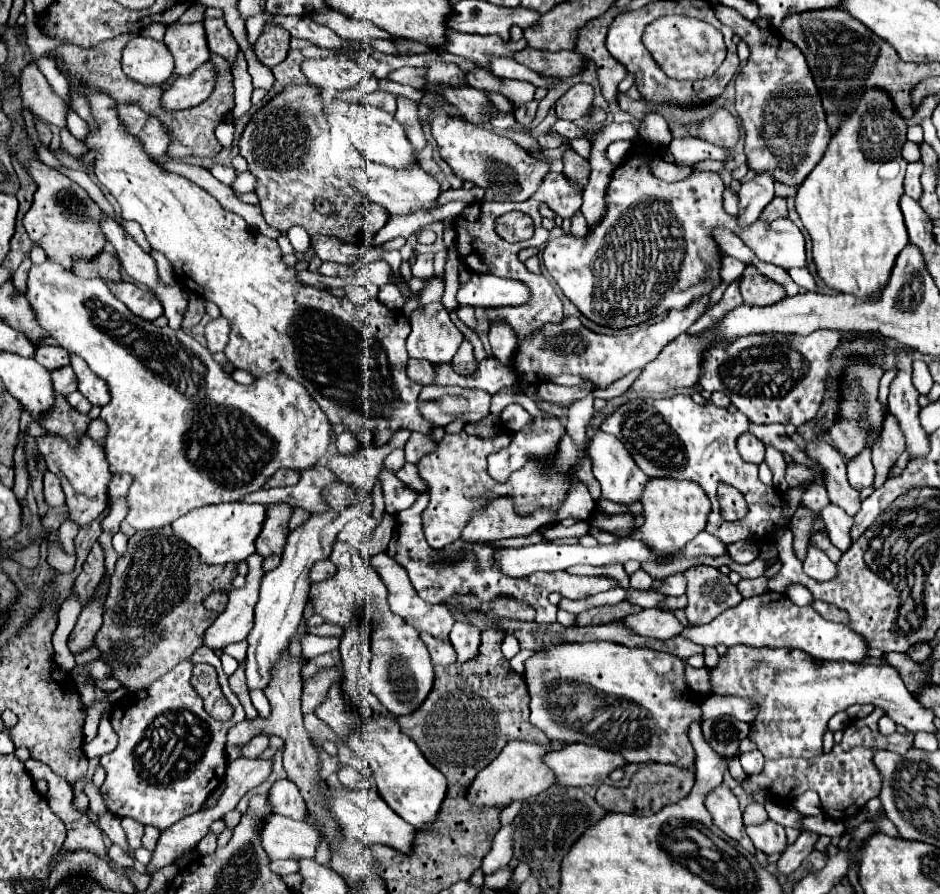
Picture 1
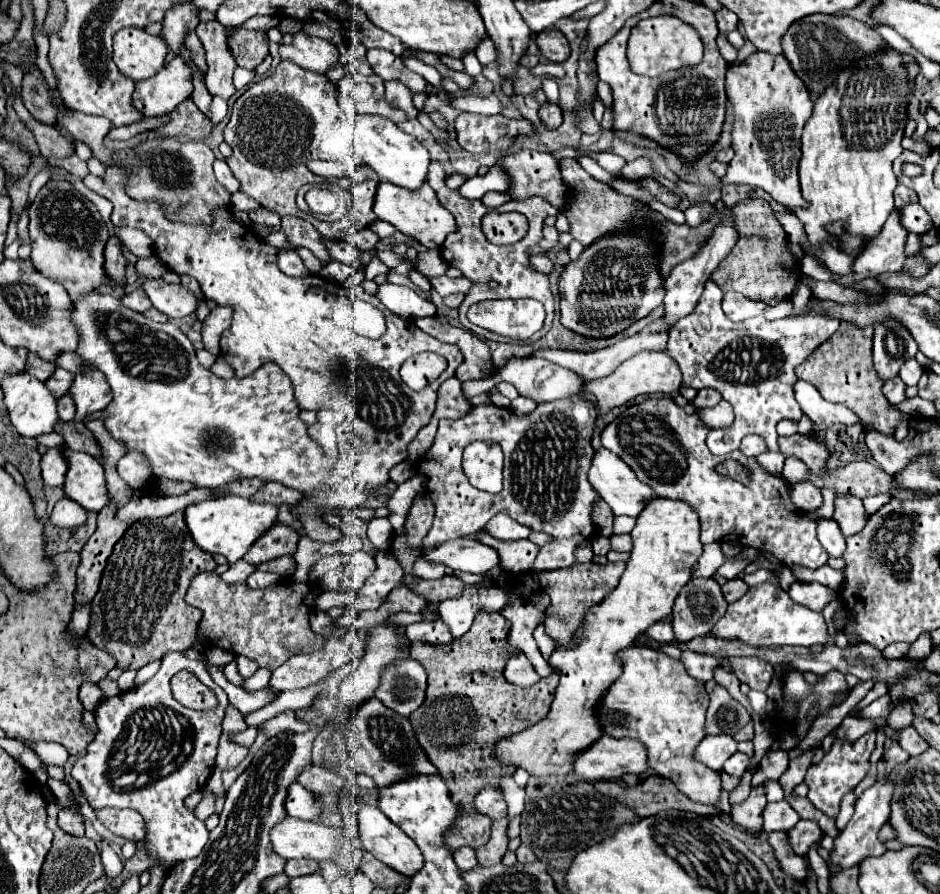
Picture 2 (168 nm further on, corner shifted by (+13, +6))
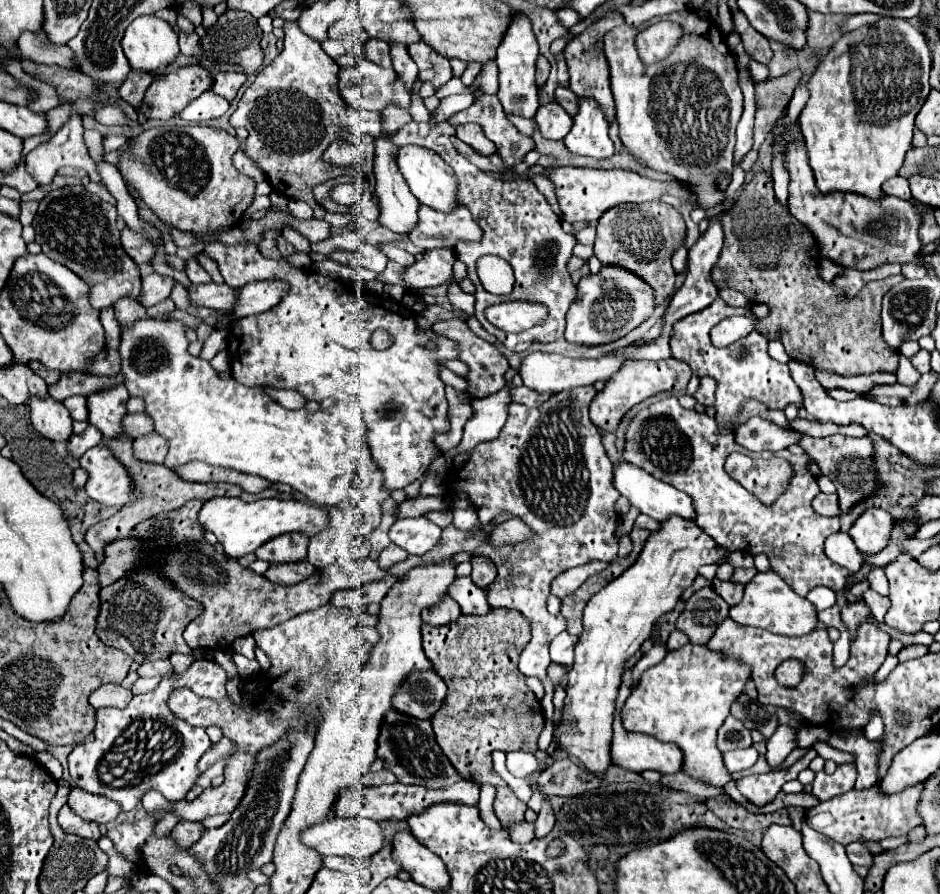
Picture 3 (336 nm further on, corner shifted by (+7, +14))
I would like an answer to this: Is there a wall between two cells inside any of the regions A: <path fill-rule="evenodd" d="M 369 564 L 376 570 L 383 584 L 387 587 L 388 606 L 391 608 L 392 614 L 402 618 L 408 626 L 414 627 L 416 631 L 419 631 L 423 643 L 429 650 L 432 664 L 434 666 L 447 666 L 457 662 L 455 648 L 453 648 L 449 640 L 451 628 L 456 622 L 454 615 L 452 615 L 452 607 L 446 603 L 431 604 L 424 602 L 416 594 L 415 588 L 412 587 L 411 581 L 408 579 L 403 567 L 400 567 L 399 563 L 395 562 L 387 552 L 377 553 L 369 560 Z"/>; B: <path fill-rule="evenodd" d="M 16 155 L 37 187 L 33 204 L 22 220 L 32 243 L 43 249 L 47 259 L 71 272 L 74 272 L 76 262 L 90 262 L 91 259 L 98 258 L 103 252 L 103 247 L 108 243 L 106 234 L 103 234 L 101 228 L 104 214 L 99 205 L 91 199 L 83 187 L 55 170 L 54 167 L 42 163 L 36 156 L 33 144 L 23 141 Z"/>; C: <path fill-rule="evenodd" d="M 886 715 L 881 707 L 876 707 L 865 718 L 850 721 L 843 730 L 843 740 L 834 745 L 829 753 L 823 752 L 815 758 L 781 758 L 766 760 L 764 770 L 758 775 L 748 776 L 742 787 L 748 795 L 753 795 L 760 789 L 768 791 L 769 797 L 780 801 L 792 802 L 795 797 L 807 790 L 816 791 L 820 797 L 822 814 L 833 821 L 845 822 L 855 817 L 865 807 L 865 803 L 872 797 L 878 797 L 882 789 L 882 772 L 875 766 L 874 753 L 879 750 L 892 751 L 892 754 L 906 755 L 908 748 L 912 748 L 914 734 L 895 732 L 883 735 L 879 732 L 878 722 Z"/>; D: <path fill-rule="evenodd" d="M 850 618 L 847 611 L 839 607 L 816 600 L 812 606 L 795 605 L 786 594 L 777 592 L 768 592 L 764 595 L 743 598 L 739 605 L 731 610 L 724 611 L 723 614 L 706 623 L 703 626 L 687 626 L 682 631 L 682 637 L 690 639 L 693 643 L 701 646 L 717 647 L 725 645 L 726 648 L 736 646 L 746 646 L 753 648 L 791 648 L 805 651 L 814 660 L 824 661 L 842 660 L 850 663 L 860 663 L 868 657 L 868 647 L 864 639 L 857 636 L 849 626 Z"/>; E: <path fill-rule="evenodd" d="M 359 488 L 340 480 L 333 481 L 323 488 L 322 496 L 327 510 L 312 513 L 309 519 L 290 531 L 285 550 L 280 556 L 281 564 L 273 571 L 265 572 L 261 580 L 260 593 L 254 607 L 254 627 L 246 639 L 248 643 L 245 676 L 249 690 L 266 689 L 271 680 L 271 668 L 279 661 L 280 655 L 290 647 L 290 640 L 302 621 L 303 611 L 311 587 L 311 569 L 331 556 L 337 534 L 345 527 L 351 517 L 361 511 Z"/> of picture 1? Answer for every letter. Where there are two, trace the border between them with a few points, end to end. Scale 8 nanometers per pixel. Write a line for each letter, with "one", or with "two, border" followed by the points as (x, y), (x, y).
A: two, border (419, 633), (425, 631), (437, 638), (448, 638)
B: one
C: one
D: two, border (811, 606), (824, 618), (848, 625)
E: one

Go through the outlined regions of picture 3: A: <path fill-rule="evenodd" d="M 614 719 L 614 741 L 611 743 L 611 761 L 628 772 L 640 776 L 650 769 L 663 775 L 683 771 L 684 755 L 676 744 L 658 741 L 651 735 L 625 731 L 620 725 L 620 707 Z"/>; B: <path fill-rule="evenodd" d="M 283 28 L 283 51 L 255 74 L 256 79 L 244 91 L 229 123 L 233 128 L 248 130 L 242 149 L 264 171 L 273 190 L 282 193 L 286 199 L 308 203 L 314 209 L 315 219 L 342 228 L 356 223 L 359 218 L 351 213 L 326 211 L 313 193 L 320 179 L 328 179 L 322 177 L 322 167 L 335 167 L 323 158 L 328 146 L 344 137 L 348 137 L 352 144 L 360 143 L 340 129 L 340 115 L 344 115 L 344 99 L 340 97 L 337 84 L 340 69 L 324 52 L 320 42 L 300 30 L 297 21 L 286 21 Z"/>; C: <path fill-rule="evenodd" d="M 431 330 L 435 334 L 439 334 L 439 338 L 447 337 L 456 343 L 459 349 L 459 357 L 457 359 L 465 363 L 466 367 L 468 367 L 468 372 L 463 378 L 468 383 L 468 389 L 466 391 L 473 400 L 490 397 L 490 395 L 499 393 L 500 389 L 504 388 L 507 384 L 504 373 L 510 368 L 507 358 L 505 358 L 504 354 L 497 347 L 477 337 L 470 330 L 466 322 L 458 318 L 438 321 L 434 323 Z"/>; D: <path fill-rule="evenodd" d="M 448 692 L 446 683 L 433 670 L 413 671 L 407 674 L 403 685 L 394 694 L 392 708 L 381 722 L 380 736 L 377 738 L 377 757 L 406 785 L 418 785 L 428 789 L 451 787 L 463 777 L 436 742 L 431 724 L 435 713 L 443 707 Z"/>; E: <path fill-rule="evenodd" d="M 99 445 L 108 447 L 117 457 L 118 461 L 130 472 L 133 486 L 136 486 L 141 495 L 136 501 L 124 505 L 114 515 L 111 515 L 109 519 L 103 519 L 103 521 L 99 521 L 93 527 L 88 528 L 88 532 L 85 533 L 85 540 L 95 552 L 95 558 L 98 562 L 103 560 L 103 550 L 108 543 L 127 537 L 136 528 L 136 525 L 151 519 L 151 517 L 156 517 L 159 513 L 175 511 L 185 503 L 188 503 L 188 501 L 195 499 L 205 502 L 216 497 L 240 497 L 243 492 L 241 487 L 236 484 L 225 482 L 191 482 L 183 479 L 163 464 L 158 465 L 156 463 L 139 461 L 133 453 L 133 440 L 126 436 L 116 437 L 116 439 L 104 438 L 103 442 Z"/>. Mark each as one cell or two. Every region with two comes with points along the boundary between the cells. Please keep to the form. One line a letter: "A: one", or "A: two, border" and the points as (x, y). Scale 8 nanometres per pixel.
A: one
B: one
C: one
D: two, border (392, 708), (415, 718), (430, 720)
E: one

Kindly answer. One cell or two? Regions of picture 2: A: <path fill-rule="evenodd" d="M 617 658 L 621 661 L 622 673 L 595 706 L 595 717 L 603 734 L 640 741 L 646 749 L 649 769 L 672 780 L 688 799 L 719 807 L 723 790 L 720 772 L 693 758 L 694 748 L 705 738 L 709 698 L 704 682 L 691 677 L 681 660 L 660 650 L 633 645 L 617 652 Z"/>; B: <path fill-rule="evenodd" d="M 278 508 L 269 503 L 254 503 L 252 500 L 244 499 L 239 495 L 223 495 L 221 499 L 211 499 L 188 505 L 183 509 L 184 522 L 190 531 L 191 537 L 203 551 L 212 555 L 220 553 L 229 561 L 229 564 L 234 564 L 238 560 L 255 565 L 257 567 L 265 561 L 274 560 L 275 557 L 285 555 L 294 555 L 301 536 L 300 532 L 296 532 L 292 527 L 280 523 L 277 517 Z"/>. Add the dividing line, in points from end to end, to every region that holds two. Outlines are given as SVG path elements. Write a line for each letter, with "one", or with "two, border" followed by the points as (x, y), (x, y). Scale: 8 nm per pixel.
A: one
B: two, border (278, 522), (265, 531), (249, 547), (244, 557)

